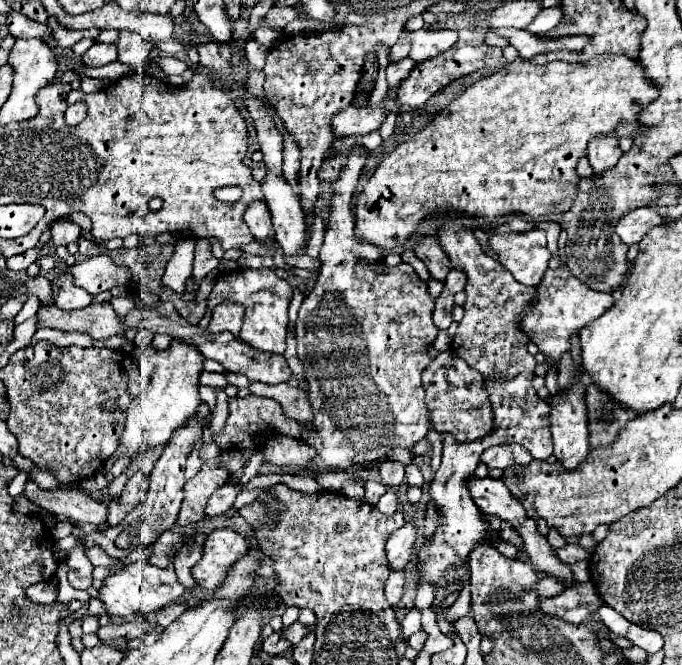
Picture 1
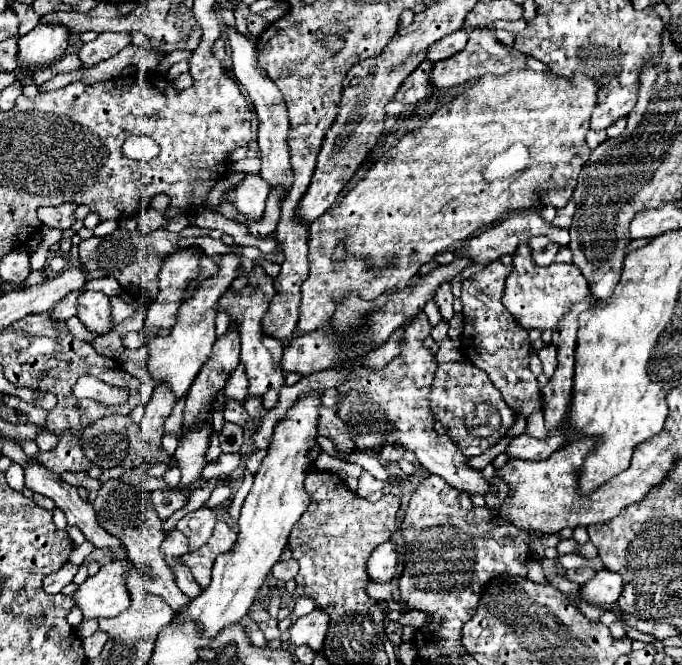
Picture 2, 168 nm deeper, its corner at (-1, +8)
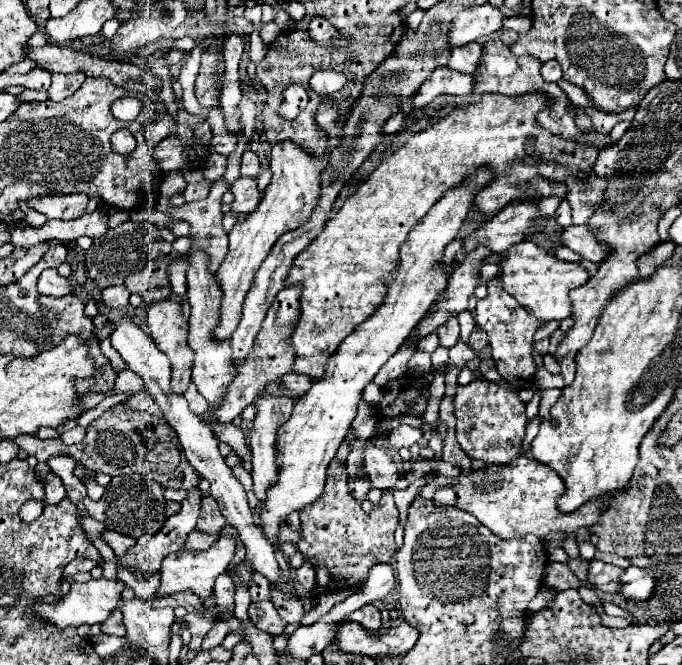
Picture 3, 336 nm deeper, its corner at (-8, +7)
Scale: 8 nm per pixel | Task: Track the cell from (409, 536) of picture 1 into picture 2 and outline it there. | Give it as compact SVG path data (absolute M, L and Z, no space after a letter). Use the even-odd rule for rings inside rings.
M389 539L387 543L381 543L369 561L369 577L373 581L389 581L395 577L397 571L397 551L395 551L395 543Z

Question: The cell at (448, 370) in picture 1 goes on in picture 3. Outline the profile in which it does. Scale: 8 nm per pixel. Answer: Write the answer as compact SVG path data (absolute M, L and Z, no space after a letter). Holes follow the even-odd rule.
M472 380L468 386L456 388L456 438L462 450L472 460L484 460L486 464L508 464L514 456L522 454L522 442L526 436L526 404L518 392L502 384L488 380Z

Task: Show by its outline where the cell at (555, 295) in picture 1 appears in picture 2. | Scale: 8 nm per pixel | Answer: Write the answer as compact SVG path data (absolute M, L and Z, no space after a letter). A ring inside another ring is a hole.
M519 243L513 255L513 267L515 267L513 273L505 281L503 305L523 329L537 329L541 333L555 331L561 317L569 313L571 305L581 301L591 301L589 285L573 263L551 263L549 267L537 267L531 261L529 245Z

